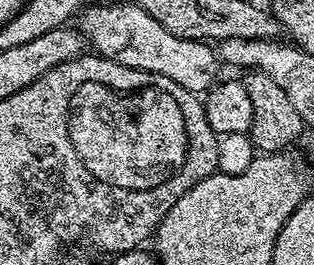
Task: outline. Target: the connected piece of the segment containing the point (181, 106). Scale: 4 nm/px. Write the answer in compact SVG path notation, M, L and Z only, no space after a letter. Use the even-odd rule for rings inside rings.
M80 80L76 88L64 96L66 98L66 124L70 128L70 141L74 150L82 156L82 168L98 180L106 184L110 190L124 190L124 192L142 192L142 188L150 188L156 184L164 174L172 172L178 162L190 158L192 154L192 138L186 130L188 114L186 114L186 92L176 94L152 80L146 80L138 86L128 86L122 90L120 86L104 88L104 80Z

